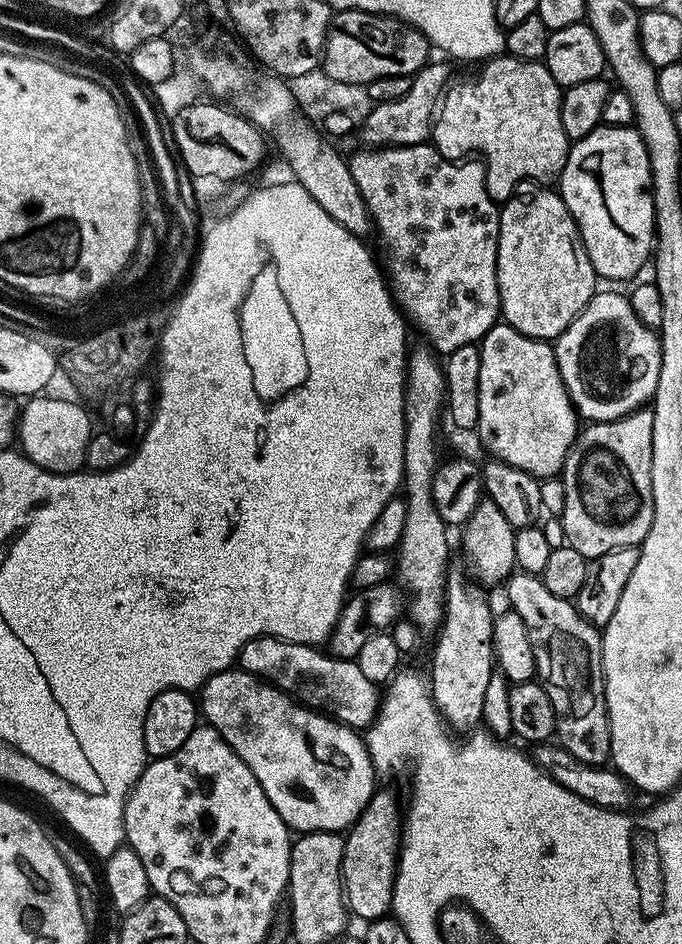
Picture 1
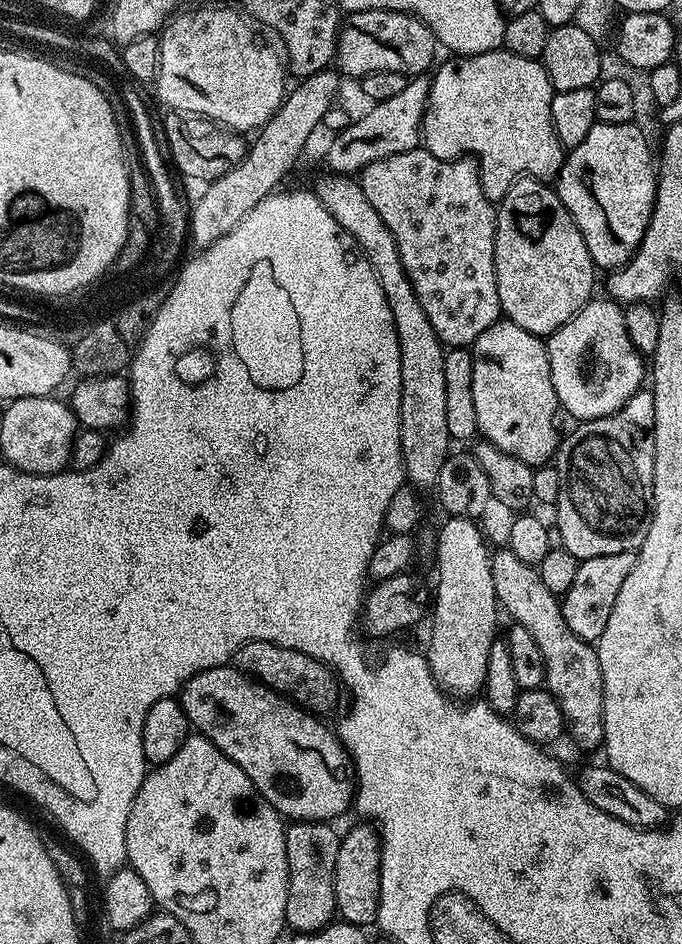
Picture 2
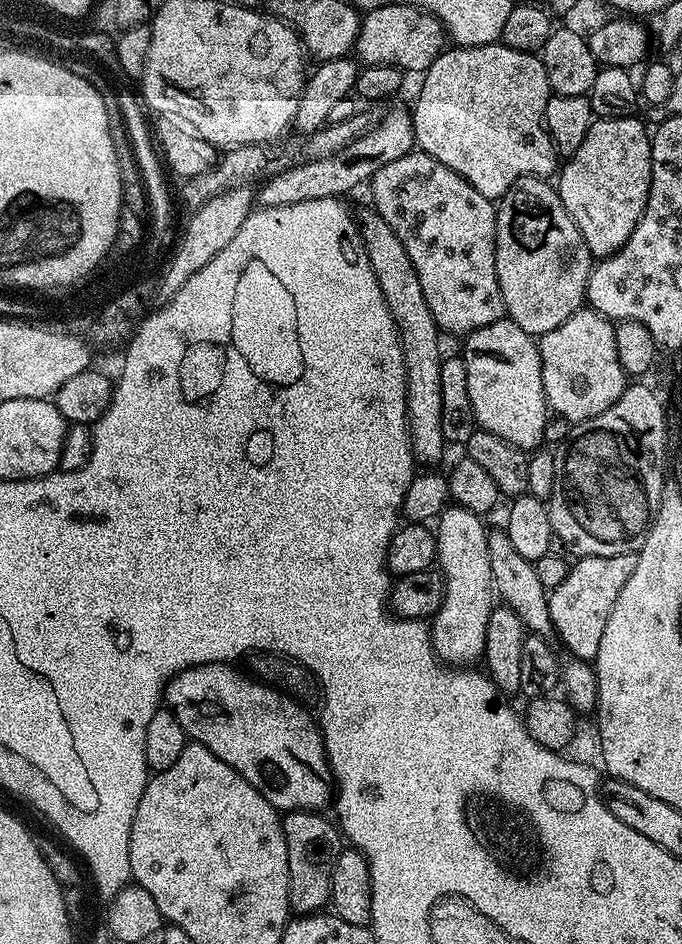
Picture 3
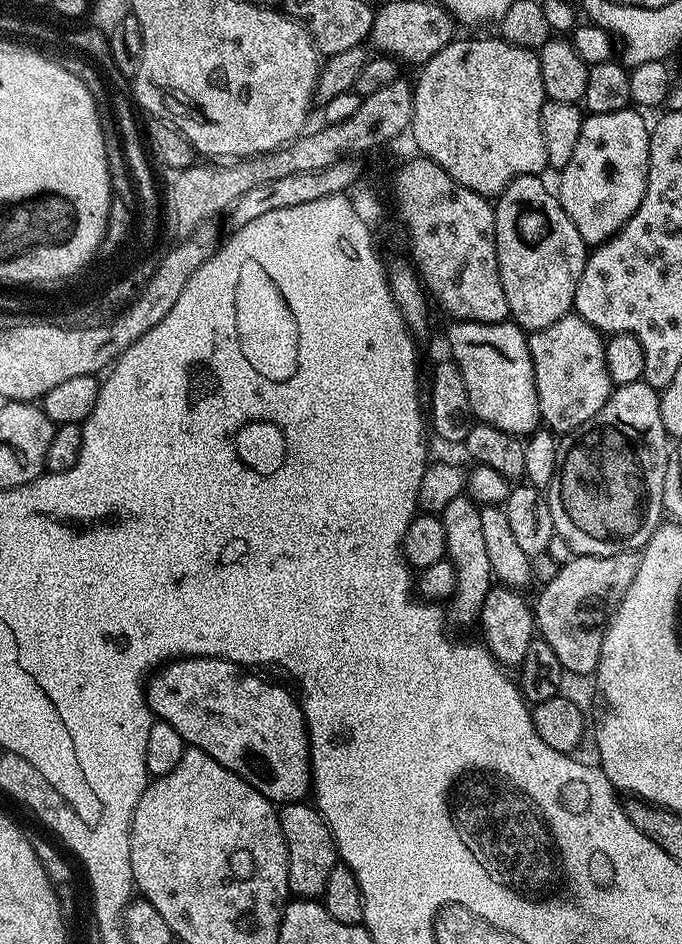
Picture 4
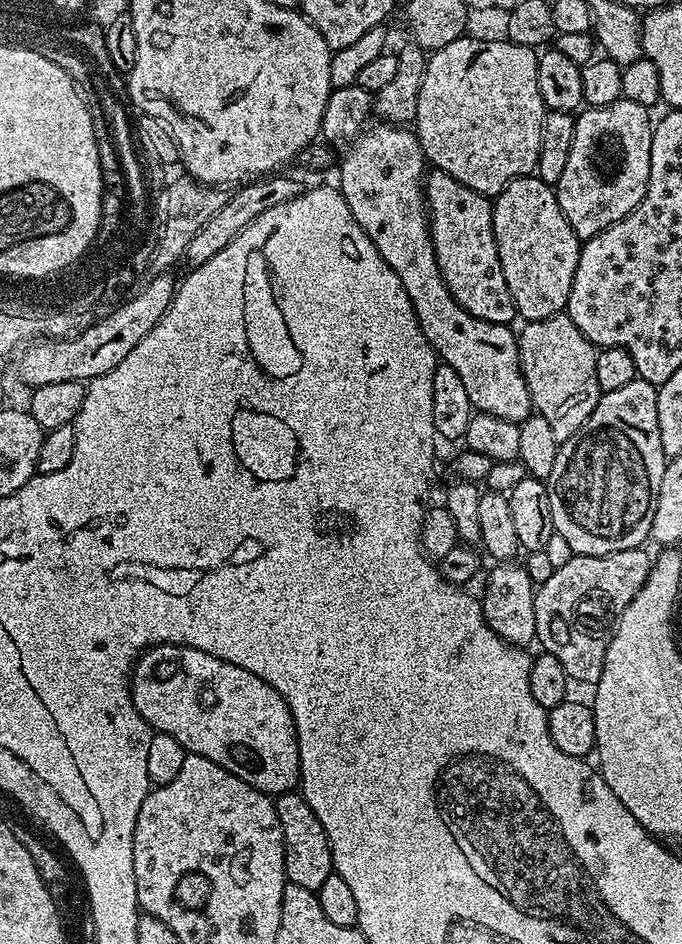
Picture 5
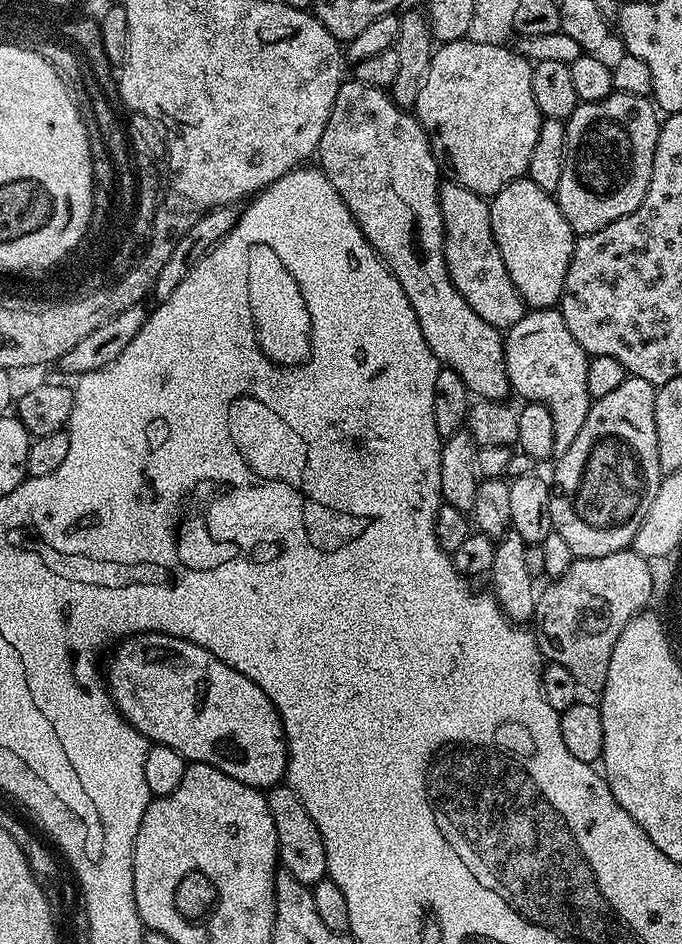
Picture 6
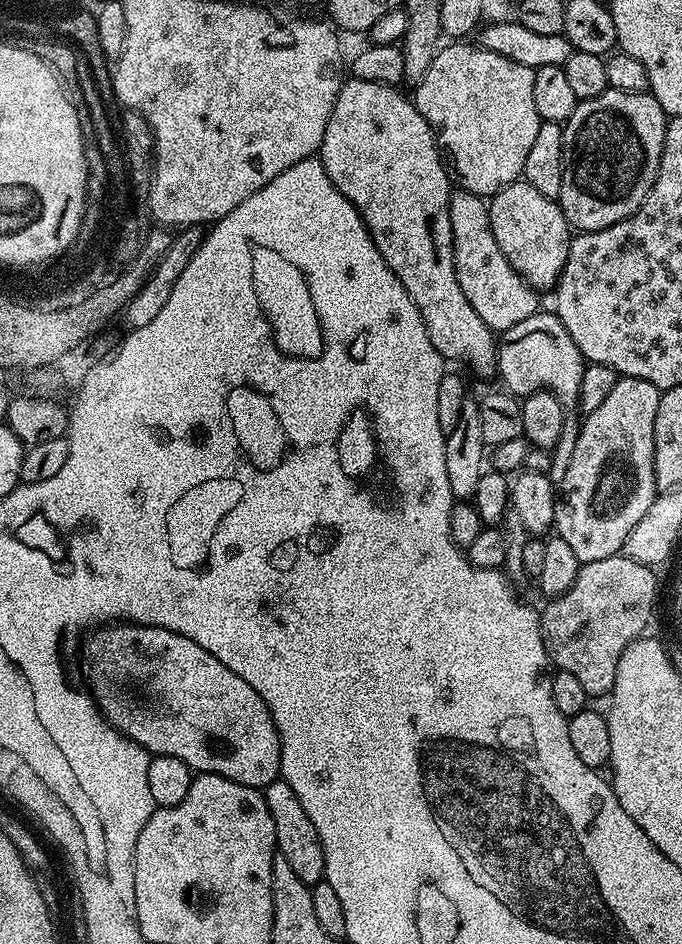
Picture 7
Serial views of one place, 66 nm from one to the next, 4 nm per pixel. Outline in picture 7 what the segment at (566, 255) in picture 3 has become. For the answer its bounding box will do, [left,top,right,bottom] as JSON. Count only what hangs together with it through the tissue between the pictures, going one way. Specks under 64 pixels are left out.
[486,178,570,289]

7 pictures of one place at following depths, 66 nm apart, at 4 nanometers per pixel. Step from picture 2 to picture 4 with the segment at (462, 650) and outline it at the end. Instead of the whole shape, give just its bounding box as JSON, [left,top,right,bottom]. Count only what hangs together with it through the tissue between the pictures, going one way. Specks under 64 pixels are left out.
[439,494,494,624]

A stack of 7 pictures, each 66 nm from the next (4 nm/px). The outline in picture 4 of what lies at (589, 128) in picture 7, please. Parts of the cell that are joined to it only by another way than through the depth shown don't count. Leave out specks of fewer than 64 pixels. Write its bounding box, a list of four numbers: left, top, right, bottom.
[558,106,650,246]

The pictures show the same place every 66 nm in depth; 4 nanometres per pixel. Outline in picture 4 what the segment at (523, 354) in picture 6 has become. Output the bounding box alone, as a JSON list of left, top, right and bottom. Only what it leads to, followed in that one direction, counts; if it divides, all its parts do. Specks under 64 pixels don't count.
[528,314,613,434]

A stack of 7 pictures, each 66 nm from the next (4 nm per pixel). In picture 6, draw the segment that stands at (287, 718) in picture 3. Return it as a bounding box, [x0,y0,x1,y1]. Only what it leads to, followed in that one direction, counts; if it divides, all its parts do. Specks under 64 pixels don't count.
[106,632,288,790]

